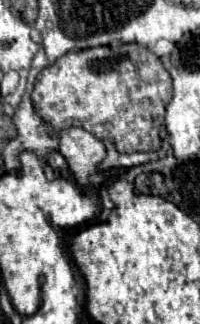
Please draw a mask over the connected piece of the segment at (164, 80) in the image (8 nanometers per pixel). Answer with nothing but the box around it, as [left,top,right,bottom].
[32,43,172,153]

